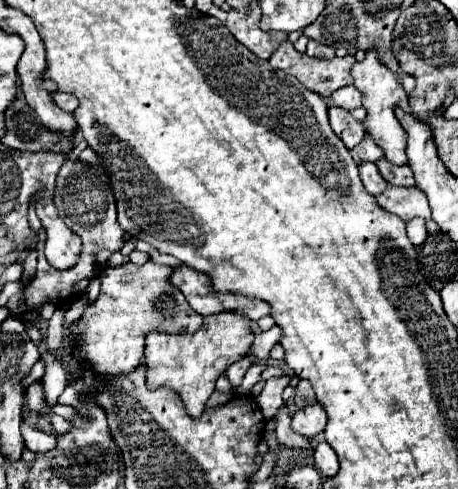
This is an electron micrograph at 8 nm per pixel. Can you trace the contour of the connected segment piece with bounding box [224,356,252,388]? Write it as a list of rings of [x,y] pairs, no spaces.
[[[244,356],[242,360],[234,362],[234,364],[224,372],[224,376],[230,380],[232,388],[238,388],[238,386],[242,384],[242,378],[244,378],[244,374],[246,374],[246,370],[248,370],[250,366],[252,366],[252,356]]]

